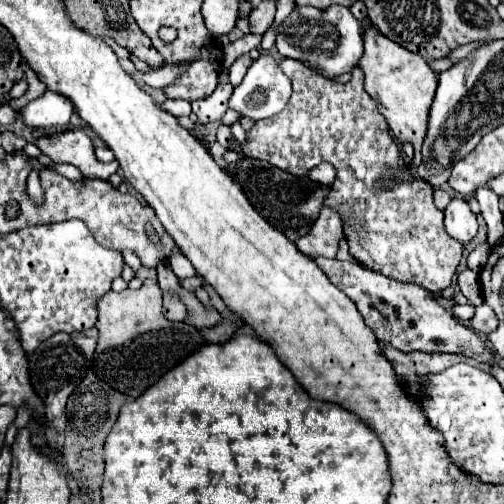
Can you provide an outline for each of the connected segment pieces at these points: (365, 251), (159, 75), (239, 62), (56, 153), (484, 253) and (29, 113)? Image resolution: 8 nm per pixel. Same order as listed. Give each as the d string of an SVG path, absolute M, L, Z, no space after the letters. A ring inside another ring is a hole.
M284 58L280 68L292 80L292 96L282 112L272 118L258 120L248 132L248 142L242 152L250 158L266 160L294 176L306 176L320 162L330 162L336 168L336 184L328 196L328 208L336 208L344 218L344 234L348 238L350 254L366 268L380 272L392 280L412 282L430 292L442 292L450 286L452 276L462 258L462 244L452 240L444 228L444 214L434 206L432 186L412 176L404 164L400 150L390 136L384 116L378 112L374 98L364 90L364 72L356 66L346 84L338 84L318 76L304 64Z
M182 62L182 64L172 64L172 66L164 66L164 68L156 68L152 70L150 74L142 74L142 72L136 72L132 78L142 86L142 84L148 84L148 86L154 86L154 88L166 88L170 84L176 82L176 78L180 78L188 68L188 62Z
M248 54L236 58L236 62L234 62L234 64L230 66L230 70L228 70L228 74L230 74L230 84L232 84L232 86L238 86L238 84L242 82L242 78L244 78L246 68L248 68L250 62L252 62L252 58L250 58Z
M70 130L70 132L58 134L58 136L40 138L40 140L36 140L36 146L52 162L74 164L86 178L108 180L118 170L118 164L114 164L114 162L104 164L104 162L96 160L92 140L84 134L84 130Z
M482 242L478 244L470 254L468 254L468 268L474 270L474 272L480 272L488 260L488 254L490 254L490 244L488 242Z
M46 92L40 98L32 100L28 106L24 106L18 114L22 122L28 128L52 128L52 126L64 126L70 122L74 108L68 98L56 94L56 92Z

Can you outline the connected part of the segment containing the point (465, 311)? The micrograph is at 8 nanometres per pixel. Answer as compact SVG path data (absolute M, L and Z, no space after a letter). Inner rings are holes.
M455 304L455 306L451 309L452 313L461 321L467 322L472 318L472 316L475 313L475 308L471 305L460 305L460 304Z

